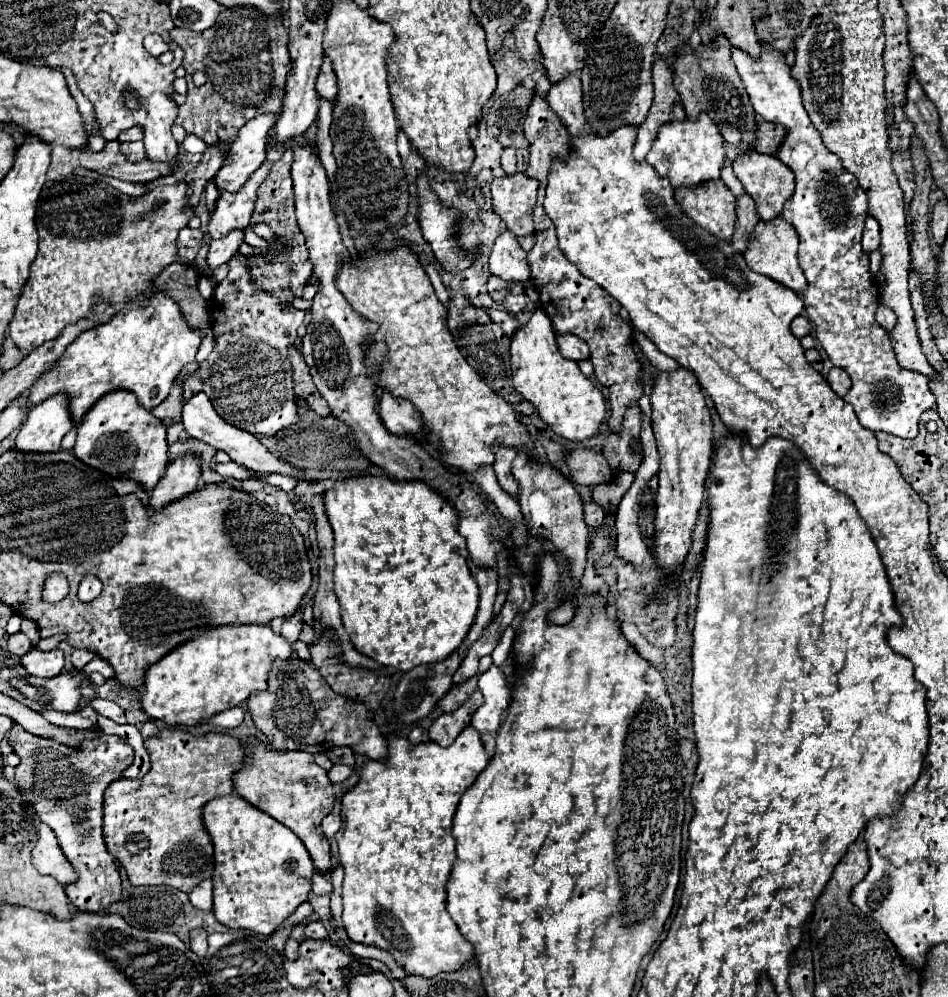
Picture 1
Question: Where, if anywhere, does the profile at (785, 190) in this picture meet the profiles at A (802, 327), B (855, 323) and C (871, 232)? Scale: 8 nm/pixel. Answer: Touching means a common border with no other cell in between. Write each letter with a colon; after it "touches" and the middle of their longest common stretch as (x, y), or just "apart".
A: apart
B: touches (794, 180)
C: apart

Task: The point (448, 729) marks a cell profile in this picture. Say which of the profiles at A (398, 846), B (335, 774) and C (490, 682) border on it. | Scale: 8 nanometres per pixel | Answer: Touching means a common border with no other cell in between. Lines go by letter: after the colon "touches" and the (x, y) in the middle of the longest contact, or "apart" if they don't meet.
A: touches (453, 740)
B: apart
C: touches (479, 706)

